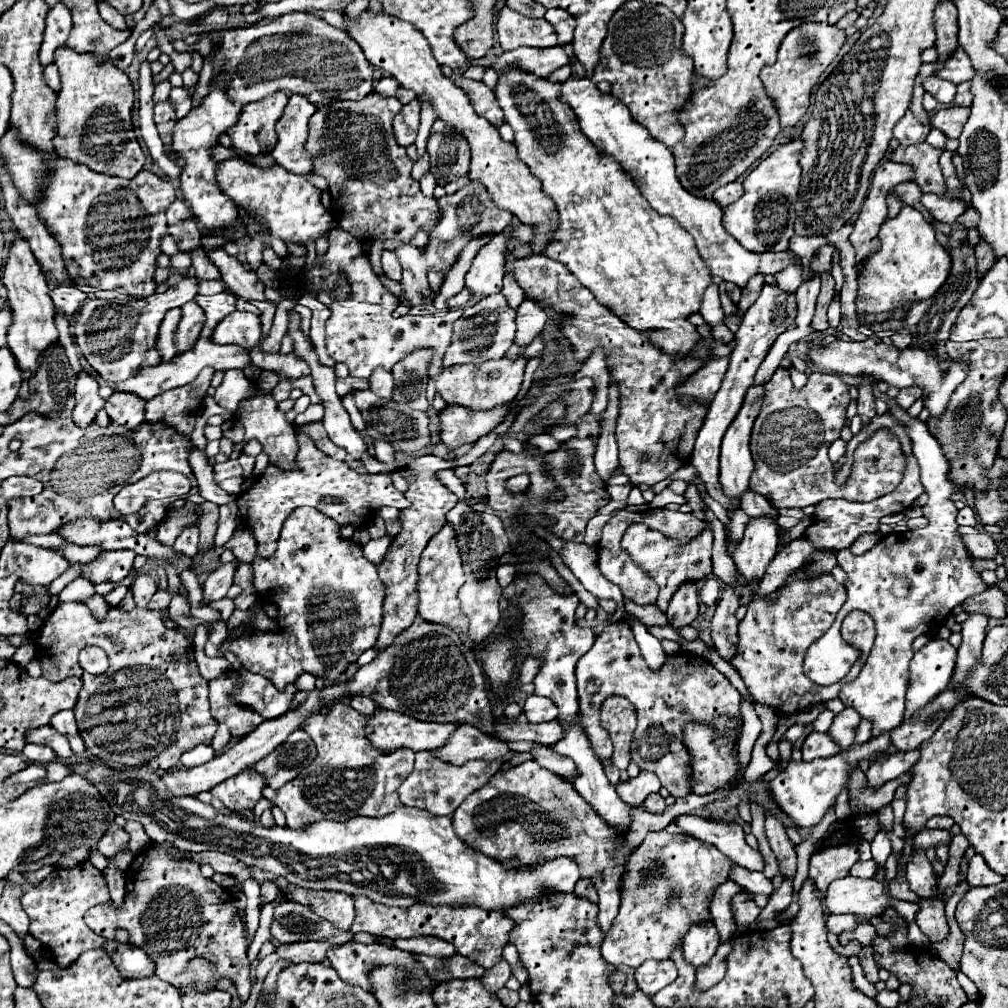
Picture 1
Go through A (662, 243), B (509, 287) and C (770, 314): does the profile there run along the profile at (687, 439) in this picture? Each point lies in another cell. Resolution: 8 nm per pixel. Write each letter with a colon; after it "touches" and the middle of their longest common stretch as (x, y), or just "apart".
A: touches (611, 310)
B: touches (517, 283)
C: touches (698, 433)

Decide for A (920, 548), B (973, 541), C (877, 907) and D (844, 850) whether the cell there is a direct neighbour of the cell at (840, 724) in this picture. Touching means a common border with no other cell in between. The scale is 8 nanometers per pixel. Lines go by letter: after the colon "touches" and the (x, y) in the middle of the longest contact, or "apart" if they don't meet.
A: touches (855, 711)
B: apart
C: apart
D: apart

